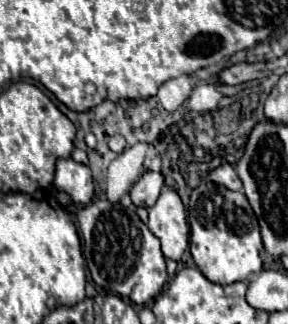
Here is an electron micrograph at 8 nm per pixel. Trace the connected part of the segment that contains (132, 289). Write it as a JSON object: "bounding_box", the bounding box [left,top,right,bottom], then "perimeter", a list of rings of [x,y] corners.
{"bounding_box":[77,199,167,305],"perimeter":[[[99,199],[83,207],[77,213],[77,221],[83,239],[83,257],[97,287],[113,291],[135,305],[145,305],[161,293],[167,281],[161,245],[133,209]]]}

